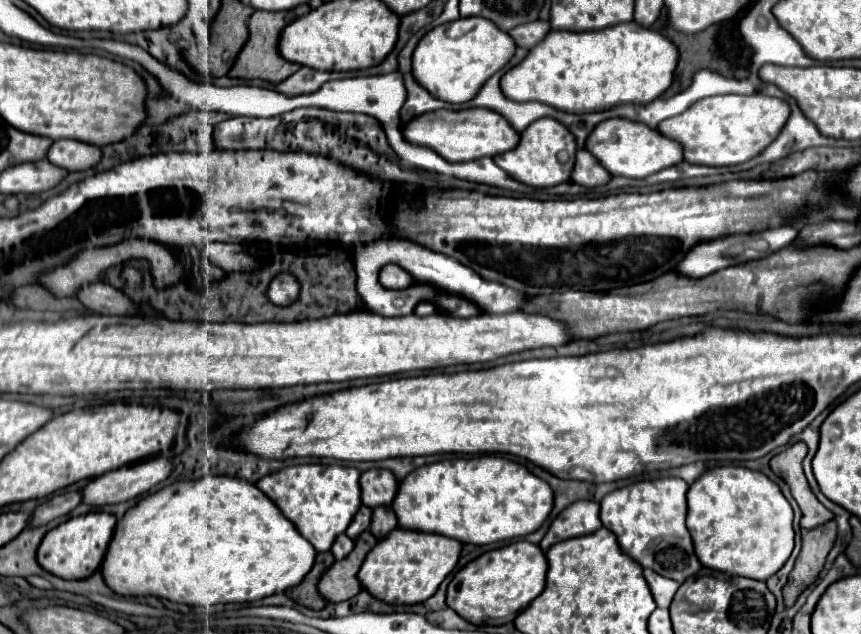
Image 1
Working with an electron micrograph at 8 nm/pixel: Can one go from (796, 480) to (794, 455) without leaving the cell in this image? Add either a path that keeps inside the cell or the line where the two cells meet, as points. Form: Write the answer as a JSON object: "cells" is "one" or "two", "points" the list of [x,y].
{"cells":"one","points":[[792,469]]}

